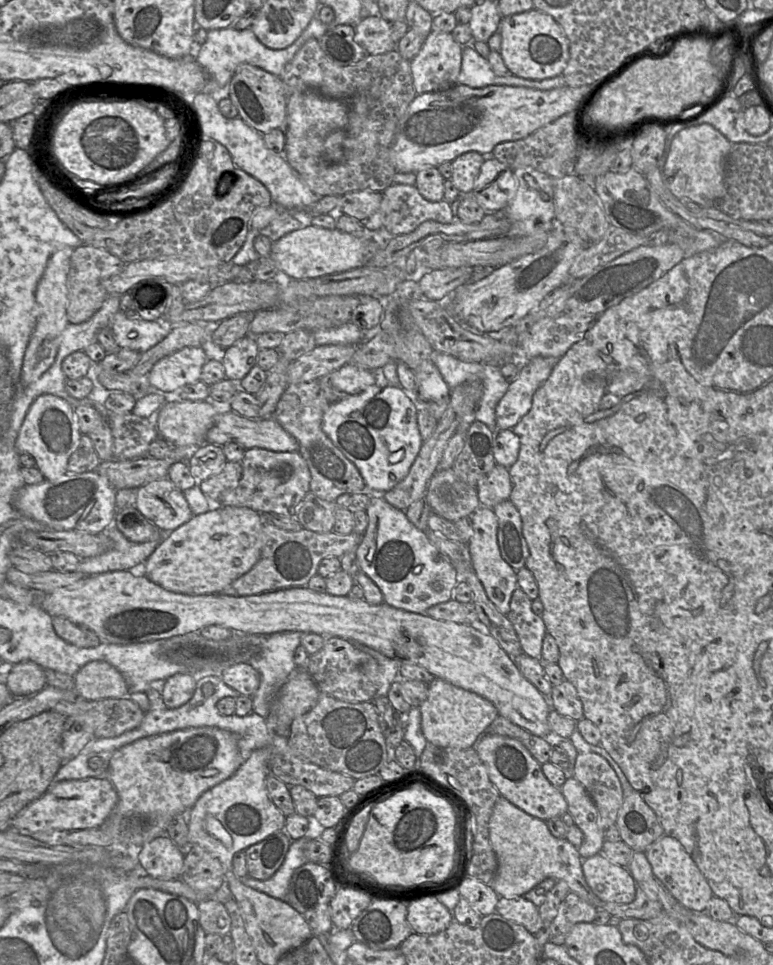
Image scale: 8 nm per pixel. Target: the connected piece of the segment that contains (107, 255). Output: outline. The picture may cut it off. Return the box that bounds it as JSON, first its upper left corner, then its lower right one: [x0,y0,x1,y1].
[66,244,126,323]

